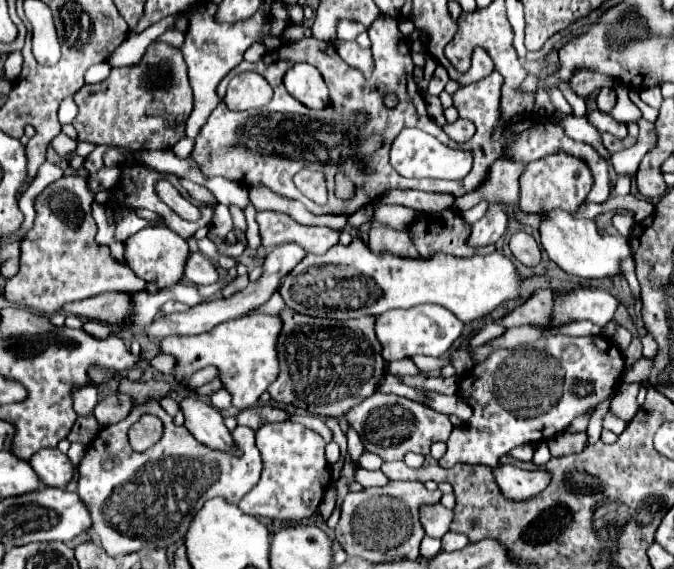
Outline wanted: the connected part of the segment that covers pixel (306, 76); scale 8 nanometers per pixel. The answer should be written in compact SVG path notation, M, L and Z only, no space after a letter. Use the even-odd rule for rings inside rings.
M294 64L284 76L284 86L296 100L310 108L318 110L328 104L328 88L322 80L322 74L314 70L312 64Z

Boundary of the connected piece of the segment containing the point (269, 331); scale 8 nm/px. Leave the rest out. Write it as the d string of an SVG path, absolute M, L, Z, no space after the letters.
M244 316L222 322L204 334L164 338L160 340L160 352L176 358L176 378L186 378L210 364L216 366L220 370L220 380L224 388L232 394L232 406L238 410L246 410L258 402L260 394L278 376L278 358L274 342L278 340L280 328L282 320L278 316Z

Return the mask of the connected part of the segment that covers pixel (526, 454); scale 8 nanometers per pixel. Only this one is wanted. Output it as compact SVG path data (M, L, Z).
M523 444L522 446L513 448L509 454L519 461L528 462L531 461L534 451L531 444Z

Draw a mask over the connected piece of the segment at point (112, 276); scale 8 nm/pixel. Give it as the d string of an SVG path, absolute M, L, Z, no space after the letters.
M64 176L48 184L34 198L36 222L22 238L20 270L6 284L8 300L38 312L54 314L66 302L84 300L102 292L128 294L146 288L146 282L128 266L118 266L118 262L110 258L108 246L98 246L94 242L96 222L92 218L92 202L94 192L88 188L88 178L84 176Z

